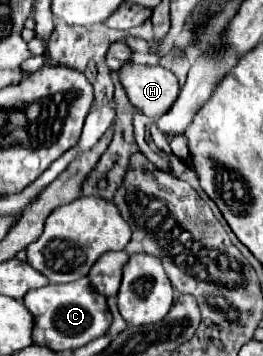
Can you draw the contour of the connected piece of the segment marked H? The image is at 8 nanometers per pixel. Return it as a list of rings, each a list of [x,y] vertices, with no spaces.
[[[134,62],[122,68],[122,86],[130,102],[150,118],[164,116],[180,94],[180,84],[170,70]]]

